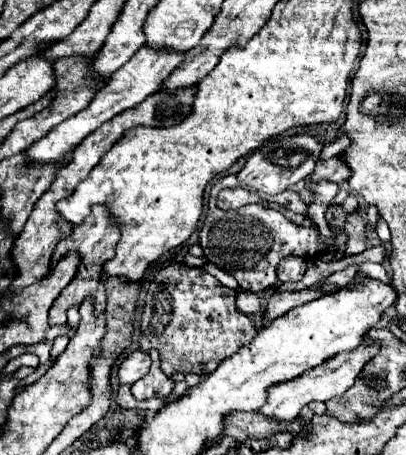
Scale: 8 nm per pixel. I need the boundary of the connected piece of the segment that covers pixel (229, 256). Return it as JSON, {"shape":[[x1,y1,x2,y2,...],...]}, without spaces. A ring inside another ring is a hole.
{"shape":[[211,200,207,214,205,214,203,228,199,230,199,244,205,252,205,258,209,262,213,262,215,266,219,266,221,270,229,272,231,276,235,276,235,280,239,282,239,288,249,290,249,292,259,292,259,290,265,290,265,288,271,288,271,286,279,286,275,270,277,270,277,264,279,264,281,258,287,258,287,256,311,258,317,252,323,252,331,242,333,240,319,244,317,242,317,230,295,226,281,212,277,212,277,210,273,210,265,204,249,204,249,206,243,206,243,208,237,208,237,210,219,210,215,206,215,200]]}

